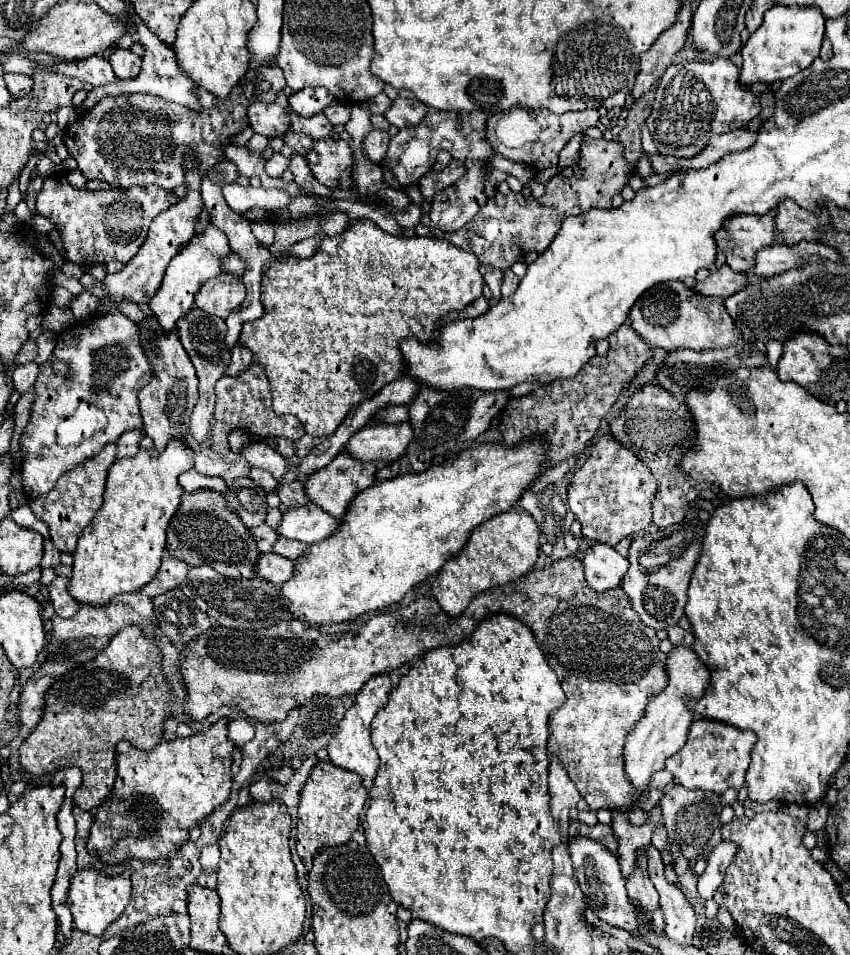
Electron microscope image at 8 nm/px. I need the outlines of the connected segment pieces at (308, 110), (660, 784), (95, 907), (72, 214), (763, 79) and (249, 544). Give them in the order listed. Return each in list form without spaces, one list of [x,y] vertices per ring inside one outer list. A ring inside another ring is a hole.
[[[308,87],[298,93],[292,93],[288,99],[290,107],[294,111],[298,111],[300,115],[322,113],[332,101],[334,101],[334,97],[324,87]]]
[[[664,769],[664,771],[658,771],[658,773],[654,773],[654,779],[652,779],[652,783],[650,783],[650,787],[656,787],[656,789],[664,789],[668,783],[672,783],[674,781],[674,777]]]
[[[92,869],[78,871],[74,875],[74,879],[70,881],[68,895],[70,897],[66,897],[66,905],[72,911],[74,927],[78,931],[84,931],[90,935],[102,935],[104,929],[122,915],[122,911],[126,909],[126,905],[130,901],[130,873],[126,871],[118,877],[106,877]]]
[[[58,171],[58,173],[44,179],[42,189],[36,195],[36,211],[38,211],[38,215],[42,215],[50,223],[54,223],[54,227],[58,229],[58,233],[62,237],[64,259],[68,263],[74,263],[74,265],[106,265],[108,261],[128,263],[138,253],[138,247],[142,247],[152,219],[158,213],[166,211],[176,201],[178,199],[170,191],[166,191],[158,185],[136,185],[136,187],[128,187],[128,189],[112,187],[112,189],[100,189],[100,191],[90,191],[88,187],[76,189],[68,183],[66,173]]]
[[[776,5],[766,11],[762,25],[750,35],[742,47],[742,69],[740,83],[776,83],[812,65],[820,53],[824,39],[824,15],[818,7],[798,7],[798,5]]]
[[[198,489],[194,493],[184,493],[180,507],[168,523],[166,535],[166,551],[190,567],[206,563],[232,579],[254,579],[256,575],[254,563],[260,555],[254,551],[254,539],[250,539],[250,531],[238,519],[238,515],[226,507],[226,499],[222,499],[222,493],[218,491]]]

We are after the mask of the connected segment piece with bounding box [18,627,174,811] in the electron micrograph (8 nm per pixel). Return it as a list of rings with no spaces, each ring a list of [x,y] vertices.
[[[126,627],[110,639],[110,643],[92,661],[66,671],[54,679],[46,691],[44,713],[40,723],[20,747],[20,767],[32,775],[54,775],[64,767],[78,767],[82,771],[82,785],[74,793],[74,803],[82,811],[96,809],[114,785],[114,747],[126,739],[136,749],[152,749],[162,741],[162,723],[168,719],[168,709],[174,705],[170,699],[170,685],[160,673],[160,655],[156,645],[140,635],[136,627]]]

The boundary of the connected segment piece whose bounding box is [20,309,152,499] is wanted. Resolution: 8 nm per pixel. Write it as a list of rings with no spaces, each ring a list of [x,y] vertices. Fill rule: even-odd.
[[[110,309],[102,315],[96,315],[80,325],[62,331],[50,359],[44,365],[40,365],[38,379],[34,383],[36,401],[32,407],[30,421],[20,439],[20,447],[22,447],[20,473],[22,473],[22,487],[28,499],[46,495],[46,491],[54,487],[58,477],[74,469],[78,463],[86,461],[90,455],[96,455],[104,445],[116,443],[122,433],[140,429],[142,417],[138,411],[138,391],[146,387],[150,379],[152,379],[152,365],[140,345],[138,325],[128,317],[124,317],[118,309]],[[56,359],[66,361],[70,365],[68,381],[52,371],[52,361]]]

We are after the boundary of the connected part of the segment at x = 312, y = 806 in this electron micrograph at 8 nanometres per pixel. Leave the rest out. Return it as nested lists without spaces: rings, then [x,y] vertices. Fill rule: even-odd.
[[[318,761],[300,789],[298,825],[296,825],[296,851],[302,859],[312,857],[322,847],[334,847],[350,841],[352,831],[358,829],[358,815],[368,799],[362,777],[336,767],[330,761]]]

